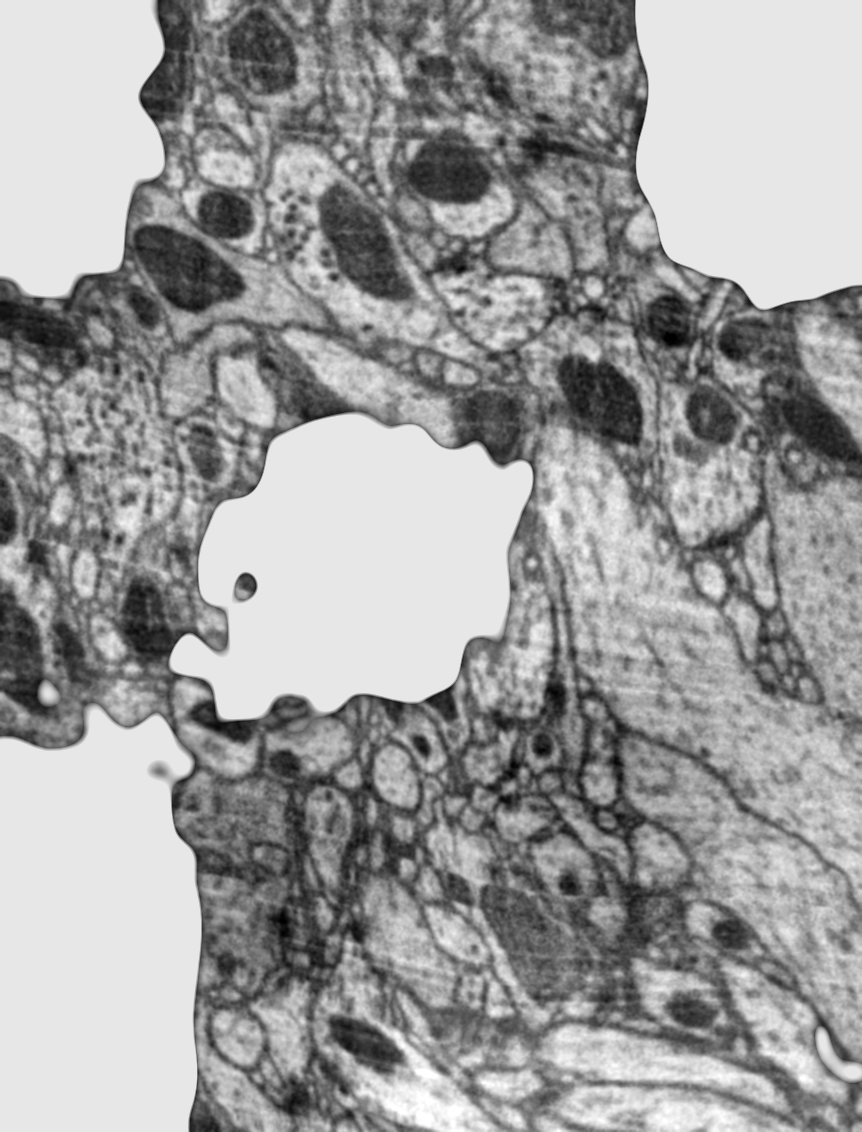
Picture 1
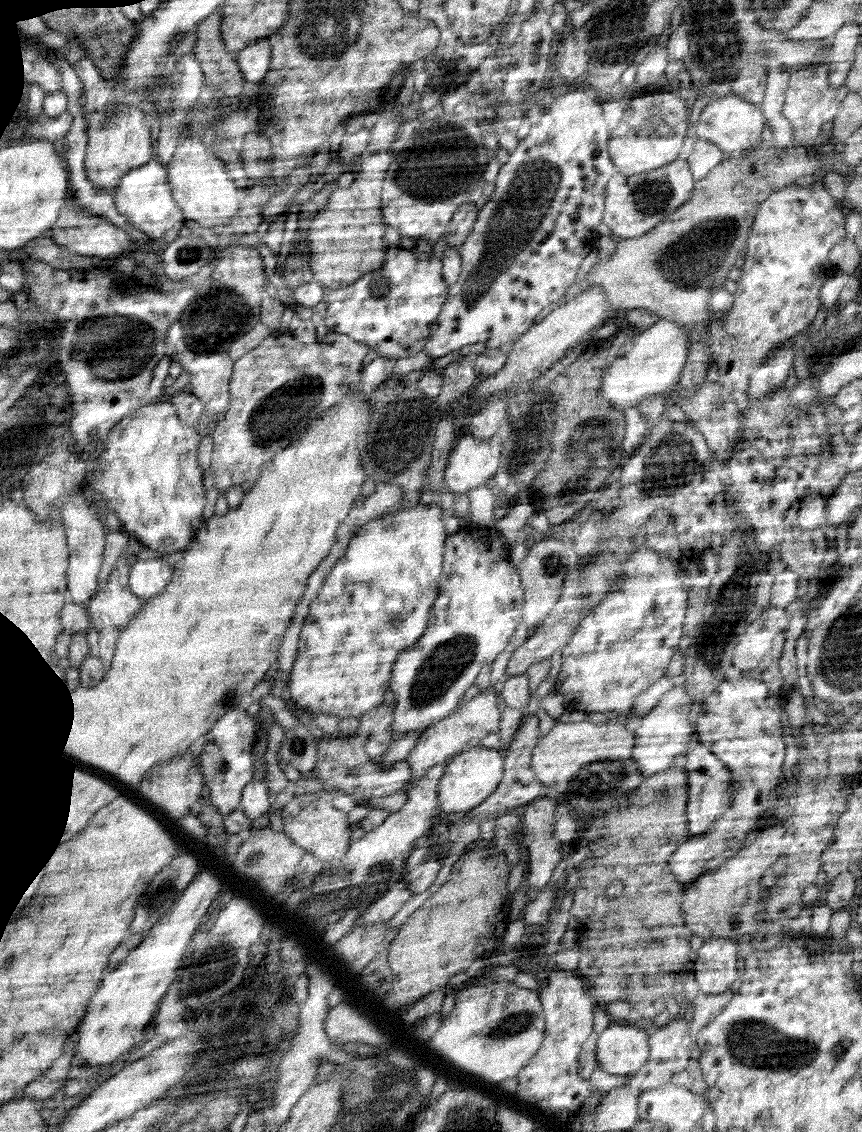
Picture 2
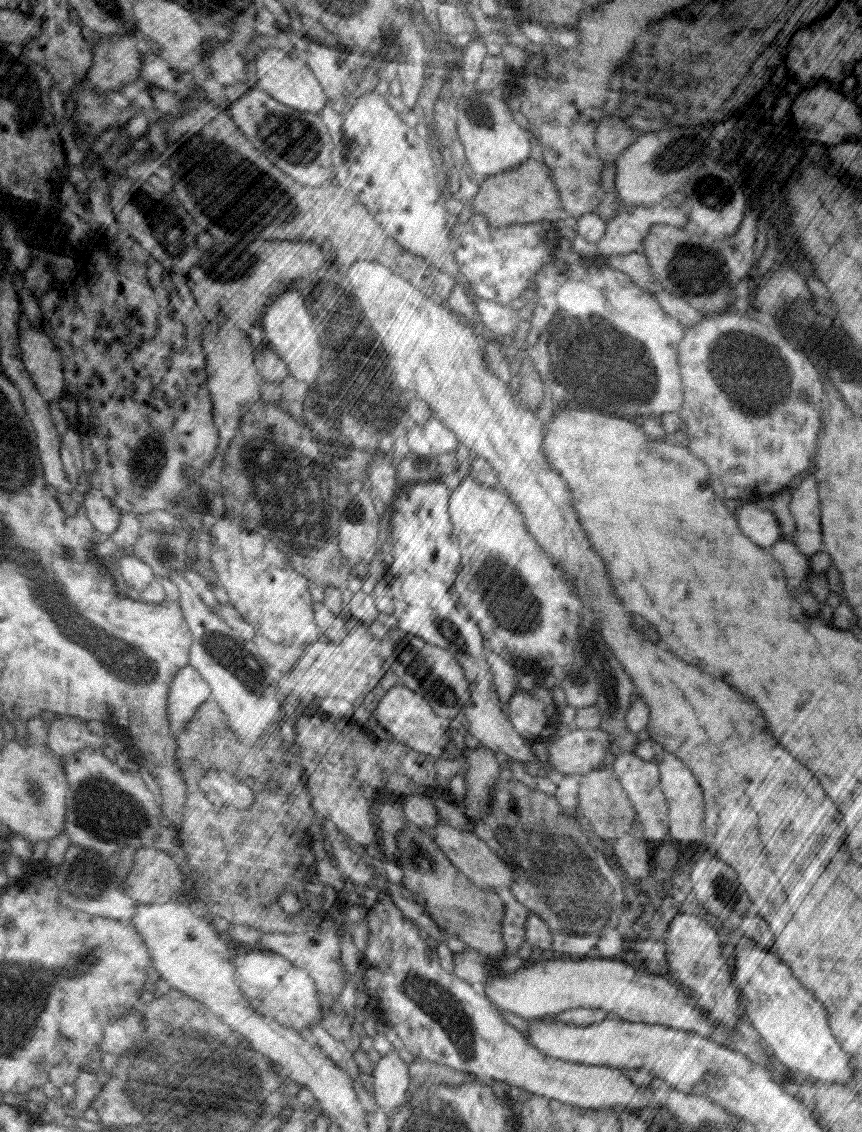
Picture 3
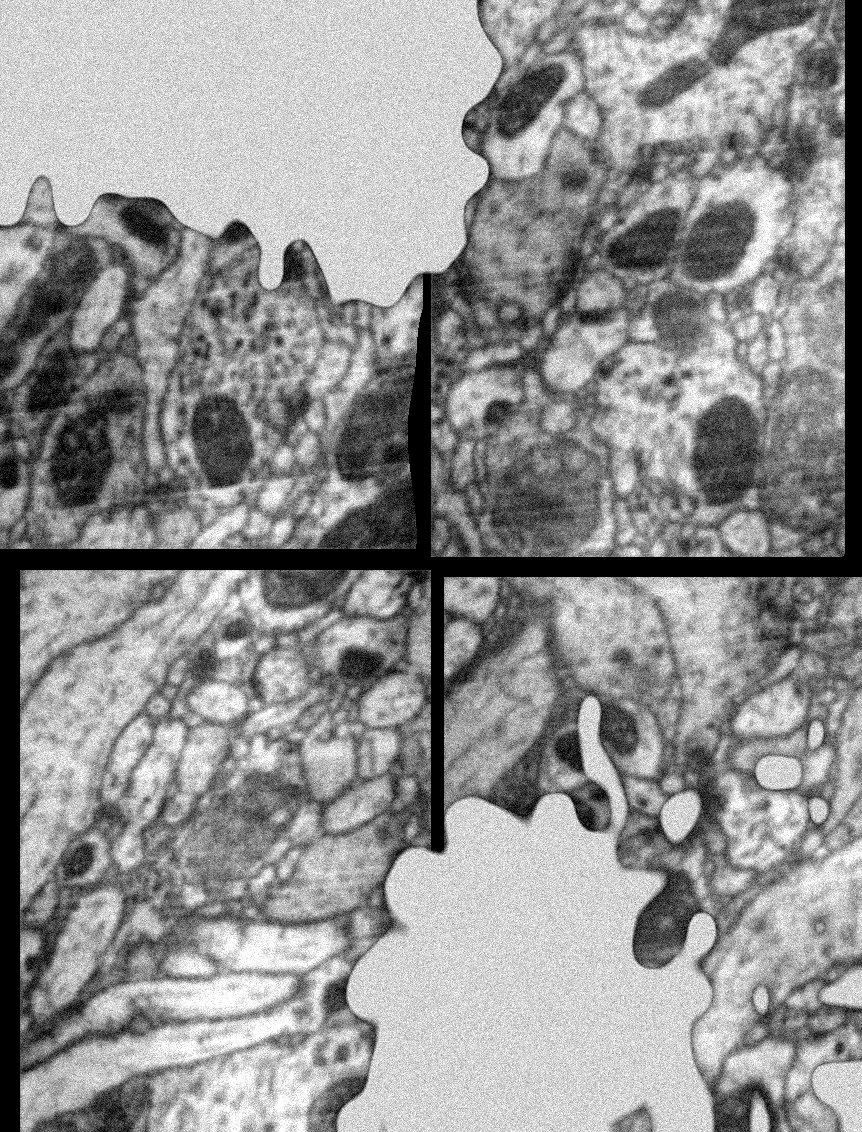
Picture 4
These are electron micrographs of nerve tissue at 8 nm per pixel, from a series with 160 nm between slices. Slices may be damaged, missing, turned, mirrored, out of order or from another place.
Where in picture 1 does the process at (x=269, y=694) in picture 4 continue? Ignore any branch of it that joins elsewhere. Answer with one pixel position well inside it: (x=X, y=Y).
(x=487, y=766)

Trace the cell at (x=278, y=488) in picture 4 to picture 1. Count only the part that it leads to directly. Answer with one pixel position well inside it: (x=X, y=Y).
(x=86, y=571)

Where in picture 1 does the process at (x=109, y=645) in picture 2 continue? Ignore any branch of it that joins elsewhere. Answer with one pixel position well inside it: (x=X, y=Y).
(x=748, y=621)

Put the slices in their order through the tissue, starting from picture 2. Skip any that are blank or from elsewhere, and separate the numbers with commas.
2, 1, 3, 4

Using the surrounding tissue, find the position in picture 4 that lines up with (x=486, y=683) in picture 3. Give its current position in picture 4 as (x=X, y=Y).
(x=326, y=649)

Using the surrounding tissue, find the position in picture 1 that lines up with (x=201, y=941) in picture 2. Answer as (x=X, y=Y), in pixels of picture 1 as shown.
(x=689, y=976)

